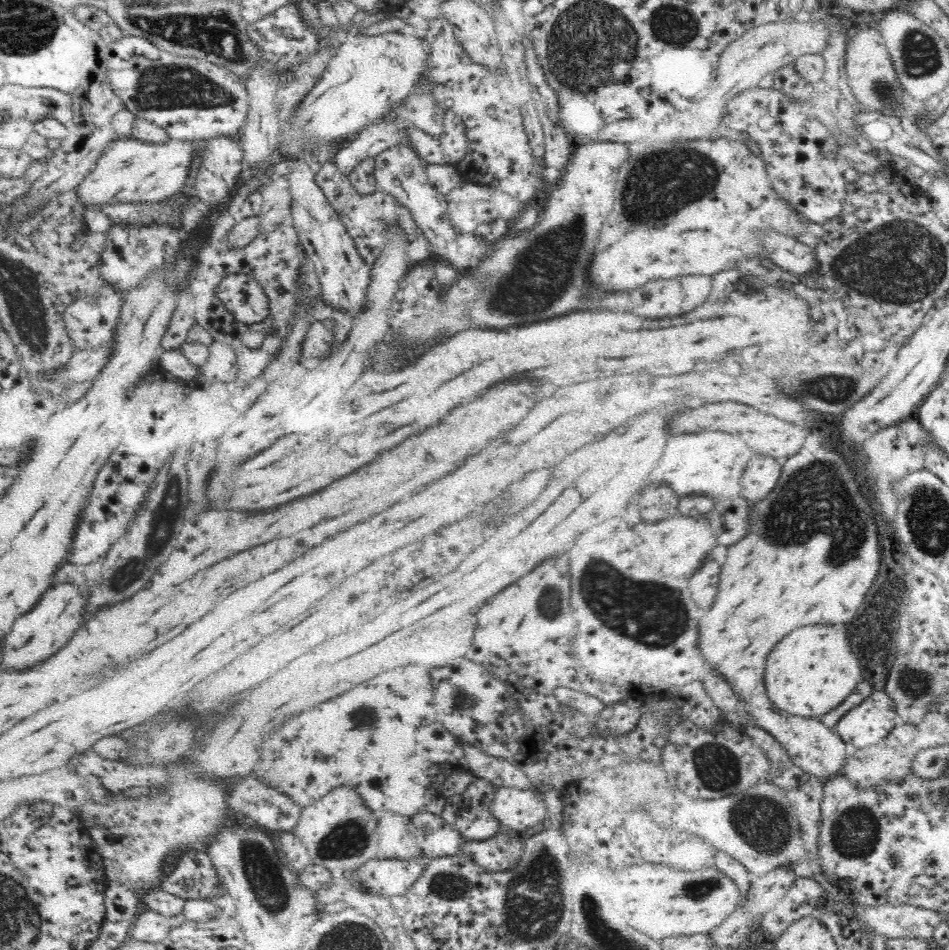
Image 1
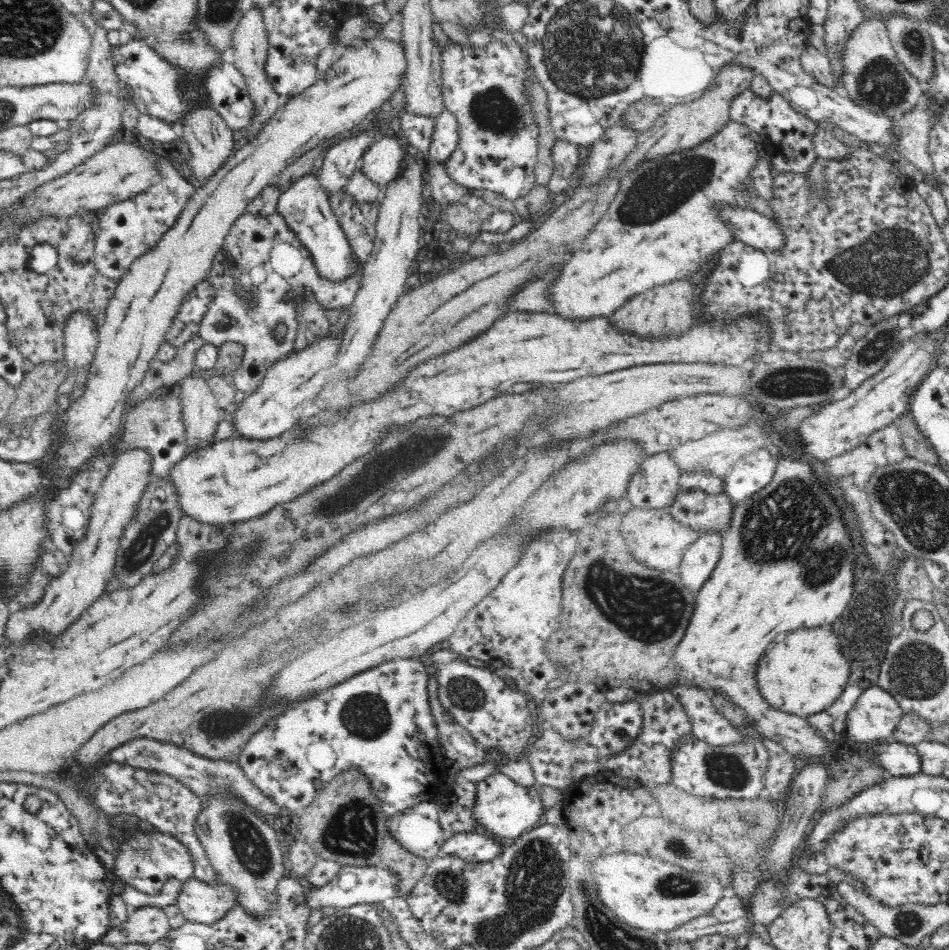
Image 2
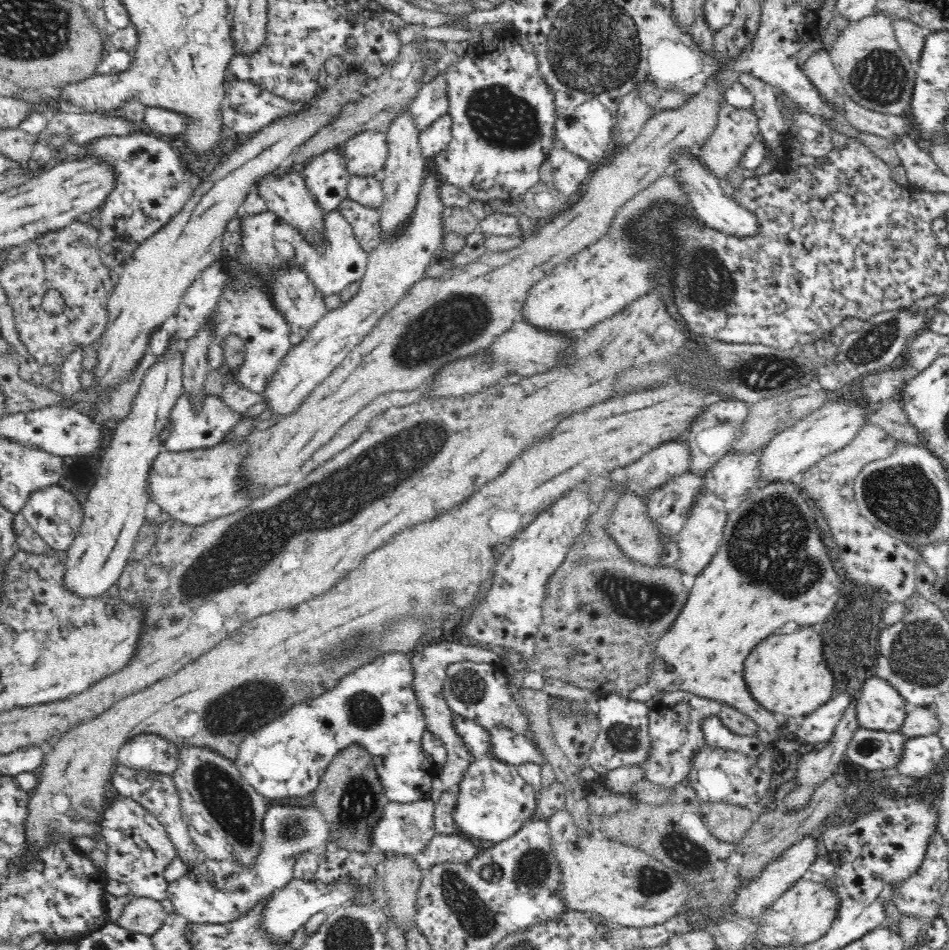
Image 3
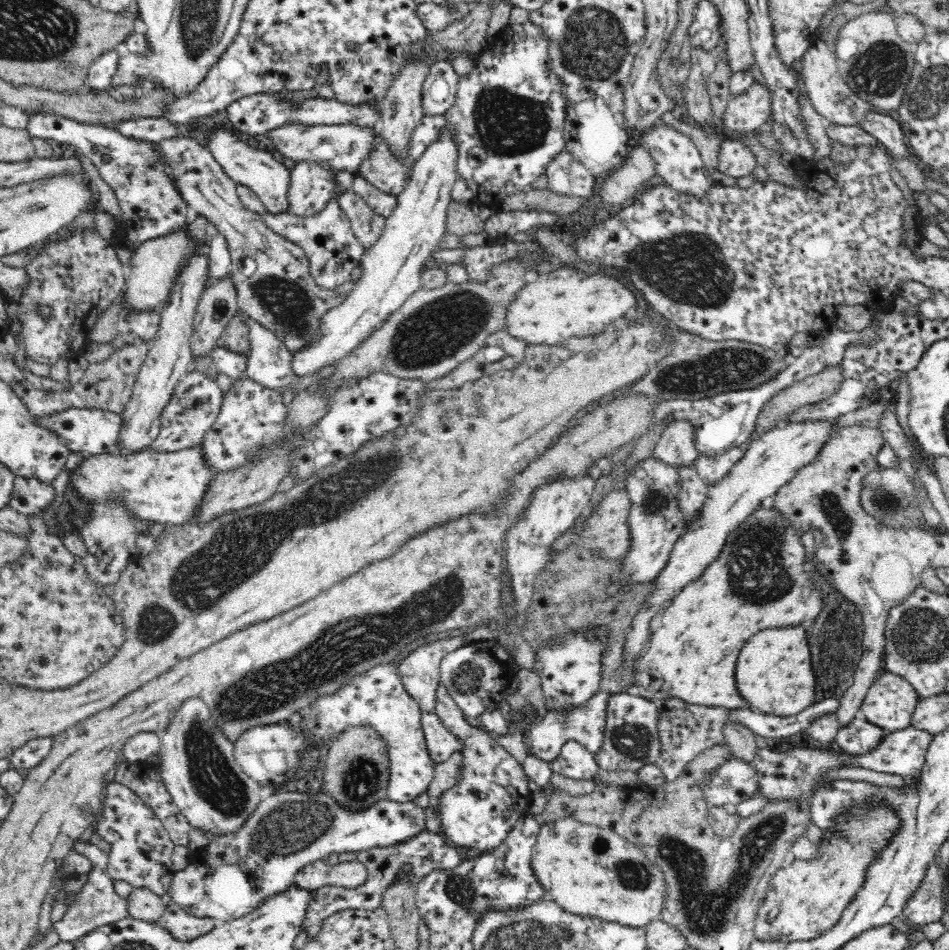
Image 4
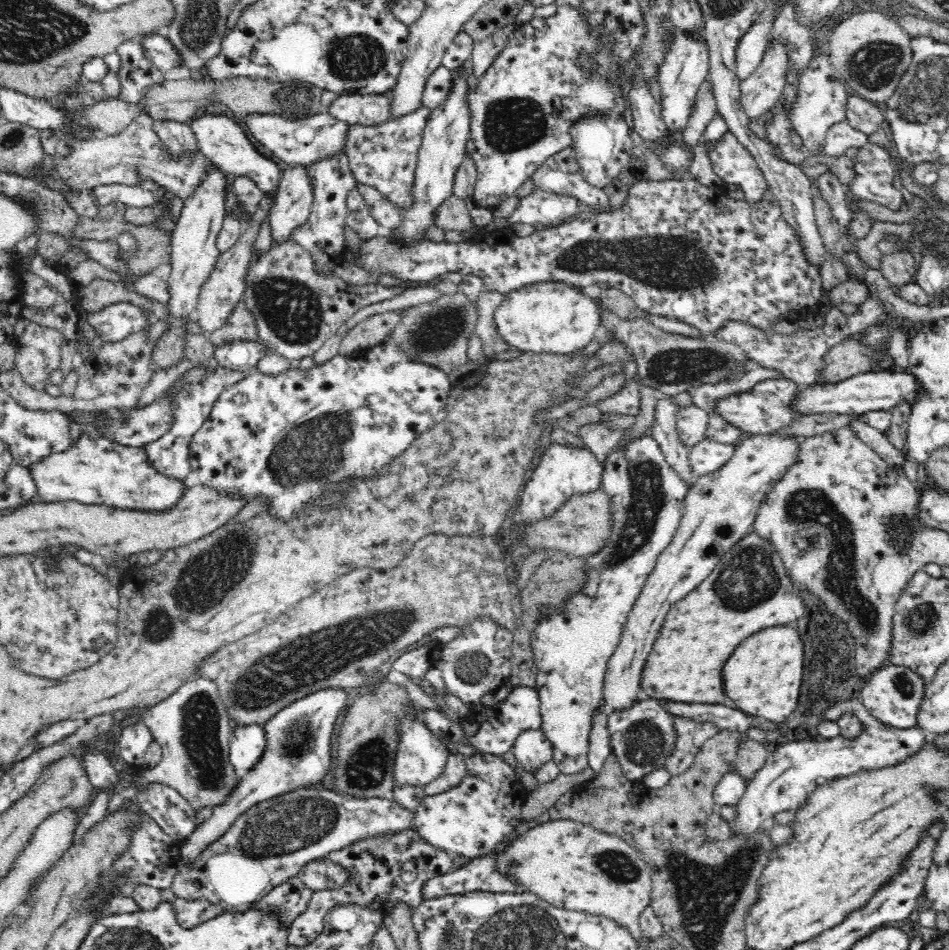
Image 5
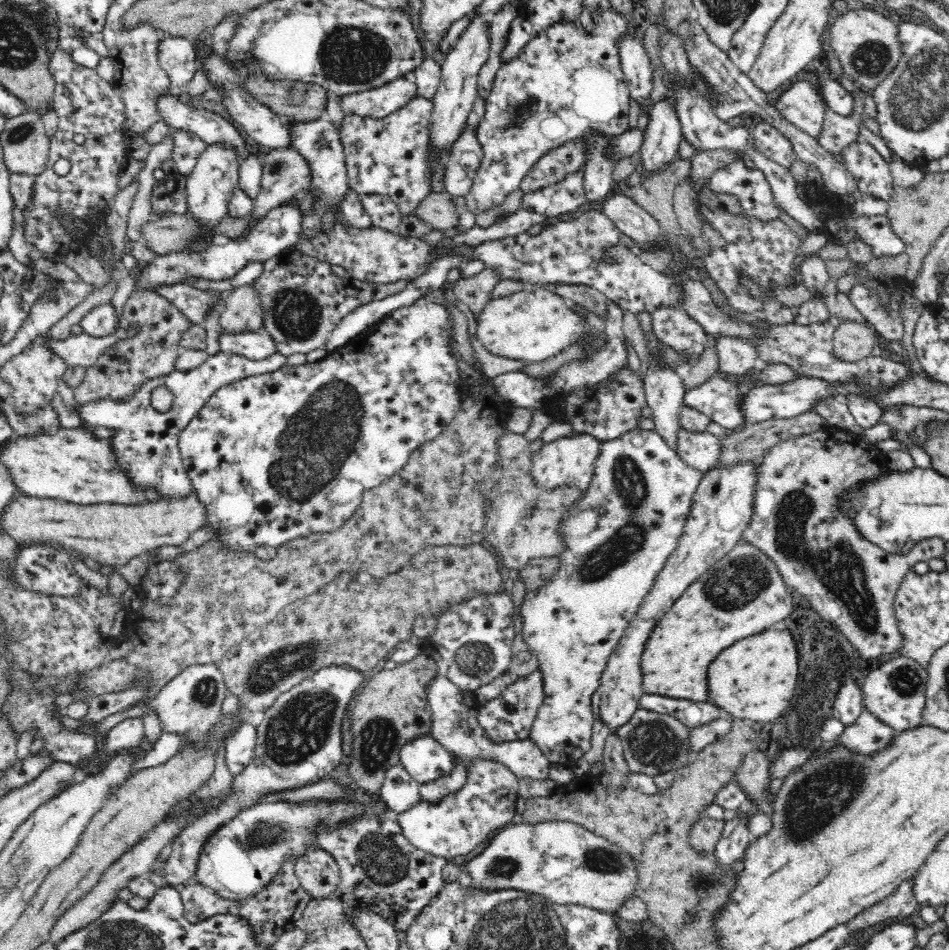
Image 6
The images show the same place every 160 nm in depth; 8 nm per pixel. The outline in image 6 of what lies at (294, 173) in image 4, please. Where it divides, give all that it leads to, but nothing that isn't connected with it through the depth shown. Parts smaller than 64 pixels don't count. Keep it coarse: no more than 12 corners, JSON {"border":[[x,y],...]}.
{"border":[[292,198],[243,239],[157,255],[135,290],[226,280],[294,248],[304,212]]}

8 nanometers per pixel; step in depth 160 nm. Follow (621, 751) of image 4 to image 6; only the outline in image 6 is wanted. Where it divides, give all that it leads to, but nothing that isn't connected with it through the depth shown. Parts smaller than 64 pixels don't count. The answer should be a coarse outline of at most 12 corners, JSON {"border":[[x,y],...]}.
{"border":[[639,707],[614,730],[629,772],[655,777],[693,759],[691,729]]}

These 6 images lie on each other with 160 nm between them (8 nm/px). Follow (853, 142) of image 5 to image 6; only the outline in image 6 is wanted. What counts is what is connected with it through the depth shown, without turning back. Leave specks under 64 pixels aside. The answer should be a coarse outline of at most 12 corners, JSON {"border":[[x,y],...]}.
{"border":[[855,88],[852,116],[832,109],[817,141],[831,155],[842,154],[859,136],[864,92]]}

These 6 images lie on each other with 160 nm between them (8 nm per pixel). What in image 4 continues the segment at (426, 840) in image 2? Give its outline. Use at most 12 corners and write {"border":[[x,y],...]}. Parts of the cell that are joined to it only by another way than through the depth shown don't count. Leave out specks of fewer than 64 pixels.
{"border":[[276,793],[175,872],[171,902],[224,923],[332,853],[426,831],[413,801],[343,810]]}

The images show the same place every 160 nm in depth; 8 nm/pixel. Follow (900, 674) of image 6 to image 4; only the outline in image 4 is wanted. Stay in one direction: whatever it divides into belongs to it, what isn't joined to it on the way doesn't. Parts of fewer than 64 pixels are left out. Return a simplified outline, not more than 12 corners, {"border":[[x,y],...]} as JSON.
{"border":[[882,671],[861,709],[891,733],[910,727],[918,701],[905,678]]}

